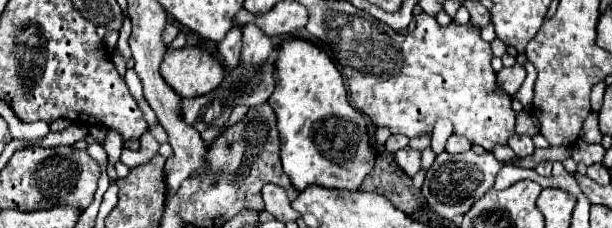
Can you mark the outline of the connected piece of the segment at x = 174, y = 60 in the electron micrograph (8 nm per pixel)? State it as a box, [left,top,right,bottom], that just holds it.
[160,45,224,99]

